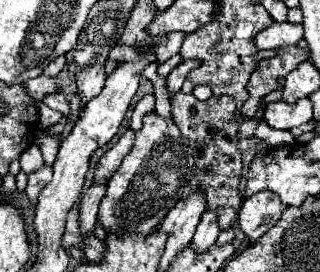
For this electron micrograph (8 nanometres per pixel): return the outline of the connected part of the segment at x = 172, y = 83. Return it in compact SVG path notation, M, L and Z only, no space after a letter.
M189 59L189 61L183 61L177 69L173 69L173 73L169 73L169 77L167 77L167 91L169 91L169 95L173 91L179 91L183 81L185 81L185 77L189 75L189 71L193 71L199 65L201 65L199 59Z

